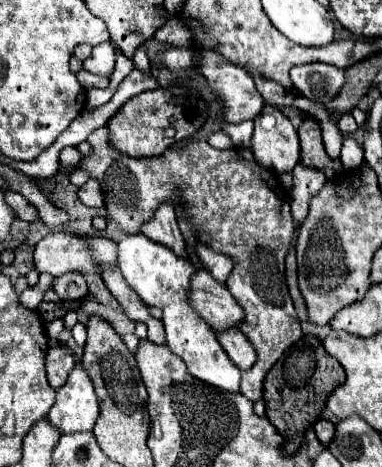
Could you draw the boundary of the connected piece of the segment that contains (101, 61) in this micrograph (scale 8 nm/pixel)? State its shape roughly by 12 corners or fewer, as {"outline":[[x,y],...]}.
{"outline":[[99,43],[83,67],[99,77],[111,77],[115,53],[111,43]]}

